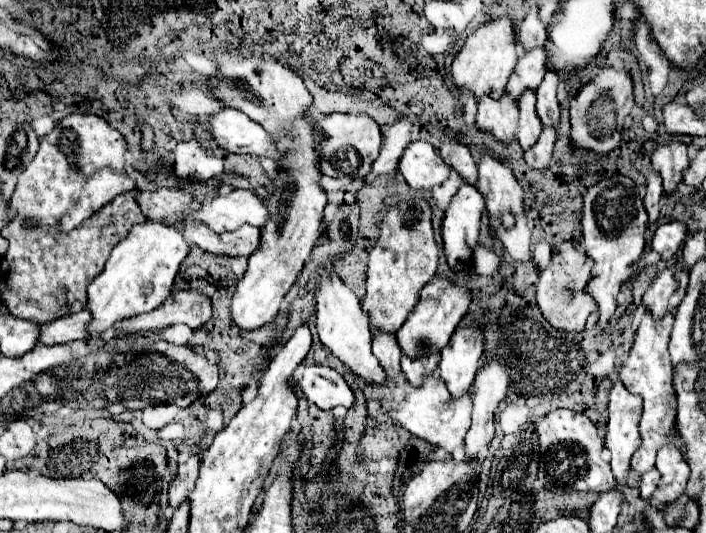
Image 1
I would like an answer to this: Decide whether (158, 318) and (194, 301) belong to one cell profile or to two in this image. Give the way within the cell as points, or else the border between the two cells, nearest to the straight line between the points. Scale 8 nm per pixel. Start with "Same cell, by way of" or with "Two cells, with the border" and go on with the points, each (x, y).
Same cell, by way of (177, 314)

